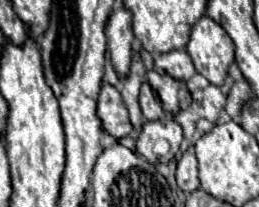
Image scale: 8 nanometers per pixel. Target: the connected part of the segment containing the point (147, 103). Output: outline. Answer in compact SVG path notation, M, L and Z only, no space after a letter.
M143 80L143 84L141 84L139 104L141 104L141 110L143 110L143 114L145 114L147 120L161 120L163 118L161 102L159 102L157 94L153 92L153 88L147 84L147 80Z

